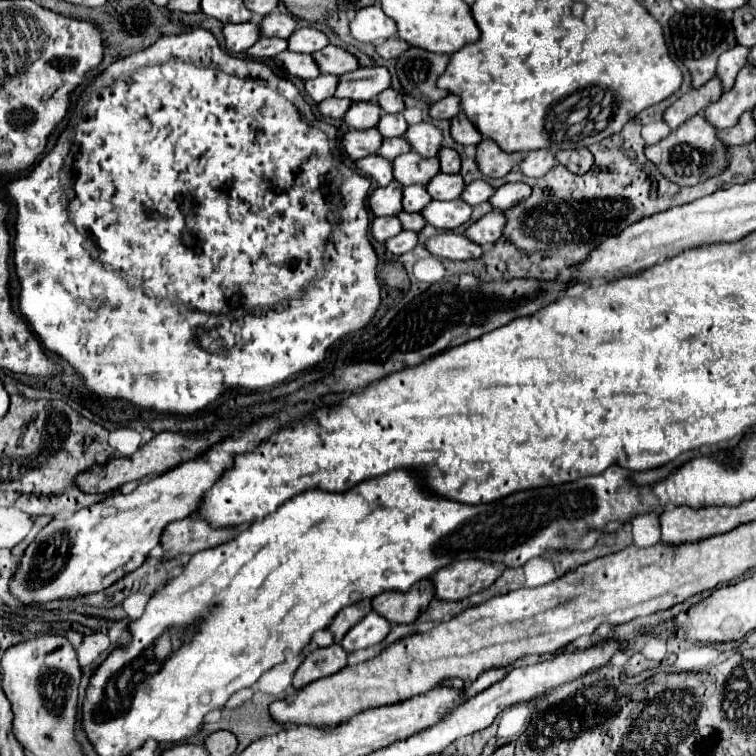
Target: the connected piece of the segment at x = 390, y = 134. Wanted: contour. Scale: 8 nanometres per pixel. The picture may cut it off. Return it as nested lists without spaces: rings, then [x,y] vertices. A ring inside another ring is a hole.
[[[382,114],[376,128],[384,138],[394,138],[394,136],[404,136],[408,124],[402,114]]]

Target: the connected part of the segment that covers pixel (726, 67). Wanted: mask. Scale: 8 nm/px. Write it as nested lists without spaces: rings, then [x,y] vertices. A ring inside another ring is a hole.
[[[734,46],[732,50],[728,50],[720,56],[718,68],[716,68],[716,78],[720,78],[724,92],[728,92],[728,88],[732,88],[736,74],[746,64],[746,56],[748,56],[748,48],[740,48],[740,46]]]

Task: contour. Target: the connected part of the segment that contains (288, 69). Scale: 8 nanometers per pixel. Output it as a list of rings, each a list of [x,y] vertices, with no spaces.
[[[282,52],[274,58],[274,62],[290,76],[296,76],[300,80],[310,80],[316,78],[320,72],[316,68],[316,64],[312,64],[312,56],[300,56],[294,52]]]

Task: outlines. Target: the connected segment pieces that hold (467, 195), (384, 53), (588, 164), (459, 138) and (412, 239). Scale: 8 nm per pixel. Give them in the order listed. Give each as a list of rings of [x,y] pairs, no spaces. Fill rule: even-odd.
[[[476,180],[476,182],[470,182],[470,184],[462,190],[460,198],[462,198],[466,204],[476,206],[476,204],[486,202],[492,194],[494,194],[494,188],[492,188],[490,184],[486,184],[484,180]]]
[[[394,36],[394,38],[388,38],[388,40],[384,40],[382,44],[378,44],[378,46],[376,46],[376,52],[378,52],[382,58],[398,58],[398,56],[404,54],[408,48],[410,48],[410,46],[404,44],[404,40],[396,40],[396,36]]]
[[[588,148],[560,150],[554,156],[556,156],[556,162],[566,166],[572,174],[586,174],[594,164],[594,156],[592,156],[592,152]]]
[[[458,114],[450,122],[450,134],[462,146],[468,146],[468,144],[474,144],[476,146],[482,140],[480,132],[476,132],[476,128],[472,128],[472,122],[468,122],[468,118],[464,114]]]
[[[404,230],[404,232],[400,232],[396,238],[390,238],[384,246],[386,246],[386,250],[388,250],[388,252],[392,252],[392,254],[396,254],[396,256],[402,256],[402,254],[410,252],[416,244],[418,244],[416,234],[414,234],[414,232]]]

